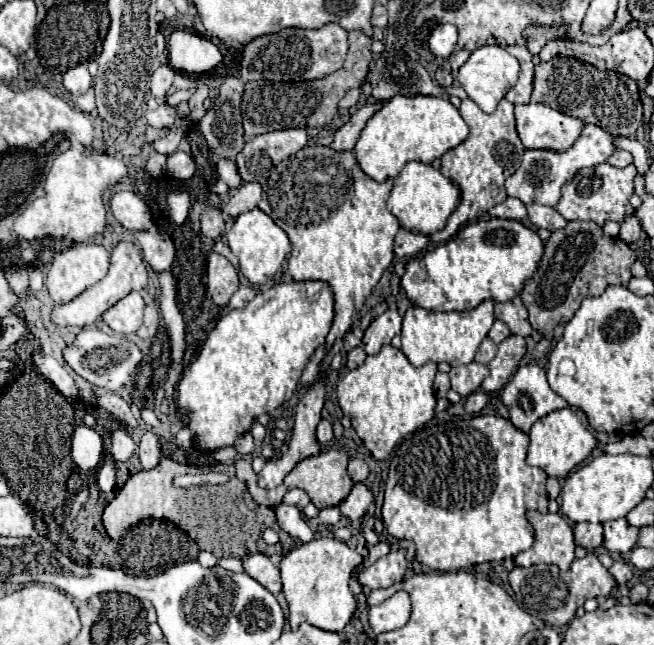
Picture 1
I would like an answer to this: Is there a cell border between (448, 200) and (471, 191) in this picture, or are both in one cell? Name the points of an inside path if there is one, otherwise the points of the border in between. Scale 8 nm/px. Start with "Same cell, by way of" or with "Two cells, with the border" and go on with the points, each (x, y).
Two cells, with the border (428, 236), (446, 227), (447, 221), (456, 211), (456, 208), (458, 208), (461, 200), (459, 186), (452, 182), (450, 178), (446, 178), (440, 170)

